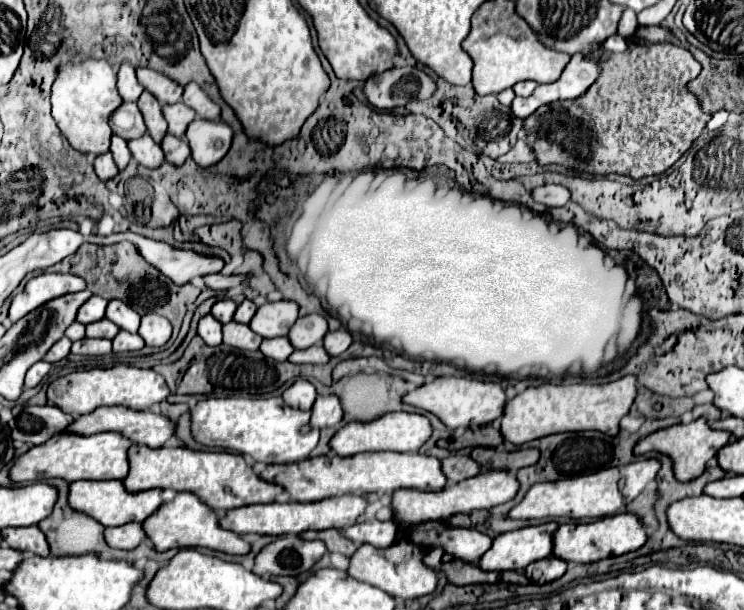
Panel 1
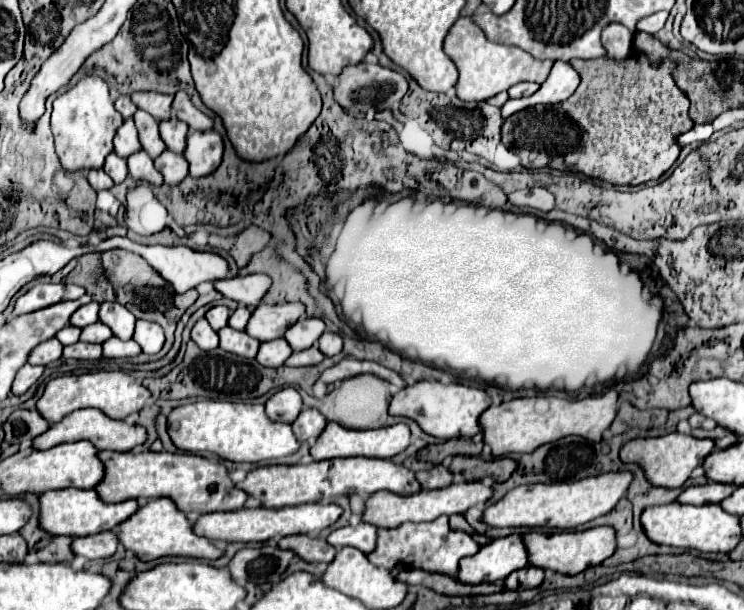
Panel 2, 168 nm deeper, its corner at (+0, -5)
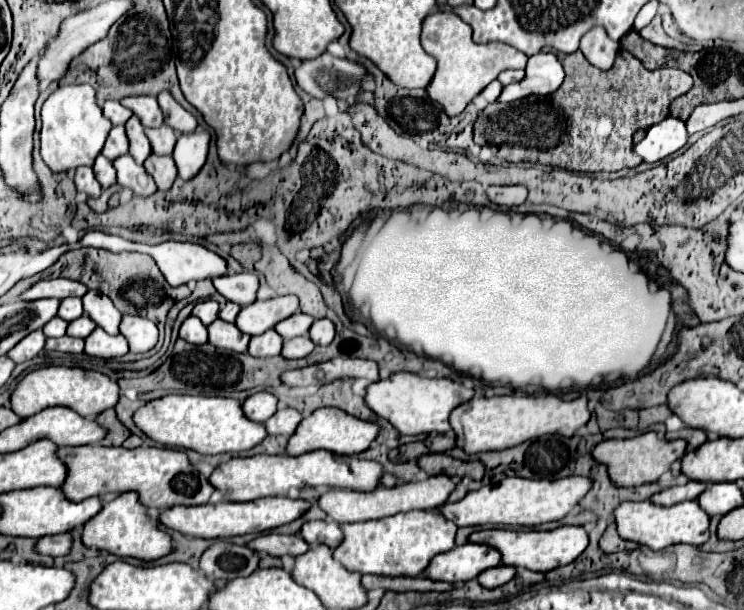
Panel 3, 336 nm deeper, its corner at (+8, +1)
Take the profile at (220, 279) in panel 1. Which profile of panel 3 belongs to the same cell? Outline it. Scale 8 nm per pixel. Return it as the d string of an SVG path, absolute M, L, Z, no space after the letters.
M243 271L243 273L235 273L235 275L217 277L217 279L213 279L213 285L227 301L233 301L233 303L245 307L255 301L259 277L249 271Z

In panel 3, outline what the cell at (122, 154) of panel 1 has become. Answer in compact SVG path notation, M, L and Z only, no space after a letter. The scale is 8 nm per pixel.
M105 155L97 157L97 161L93 165L93 171L95 171L95 175L97 175L97 179L99 179L99 183L101 183L103 189L107 189L109 185L115 183L117 171L113 169L113 161L109 161Z

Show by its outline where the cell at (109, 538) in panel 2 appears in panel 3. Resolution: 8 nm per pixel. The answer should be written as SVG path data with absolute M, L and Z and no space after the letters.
M69 533L47 535L47 537L41 537L37 543L37 551L43 555L51 555L51 557L69 555L71 547L73 547L73 537Z

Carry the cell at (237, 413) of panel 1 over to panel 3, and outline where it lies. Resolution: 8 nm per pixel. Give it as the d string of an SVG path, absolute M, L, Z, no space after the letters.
M165 395L161 399L149 401L135 413L133 419L137 427L153 441L167 447L193 449L205 455L249 451L267 439L265 425L249 421L241 409L241 401L231 397Z

